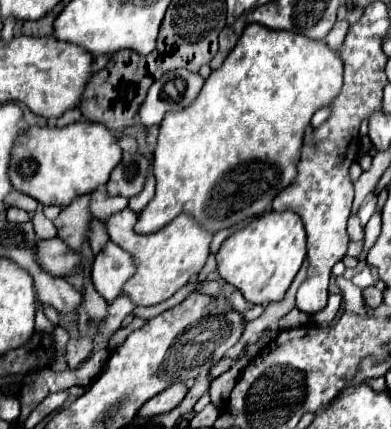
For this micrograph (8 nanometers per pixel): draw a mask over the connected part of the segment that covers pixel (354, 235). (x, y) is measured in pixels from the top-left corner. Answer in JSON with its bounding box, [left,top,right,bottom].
[347,216,363,242]

